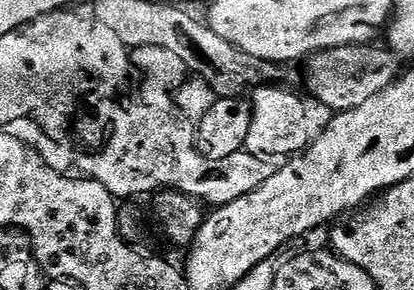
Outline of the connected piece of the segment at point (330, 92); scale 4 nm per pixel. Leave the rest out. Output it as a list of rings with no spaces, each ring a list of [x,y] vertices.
[[[371,44],[347,45],[312,54],[306,63],[310,97],[320,107],[328,106],[331,112],[338,112],[357,108],[365,104],[365,100],[373,100],[377,92],[389,88],[397,77],[396,59],[386,49],[374,50],[373,47]]]

